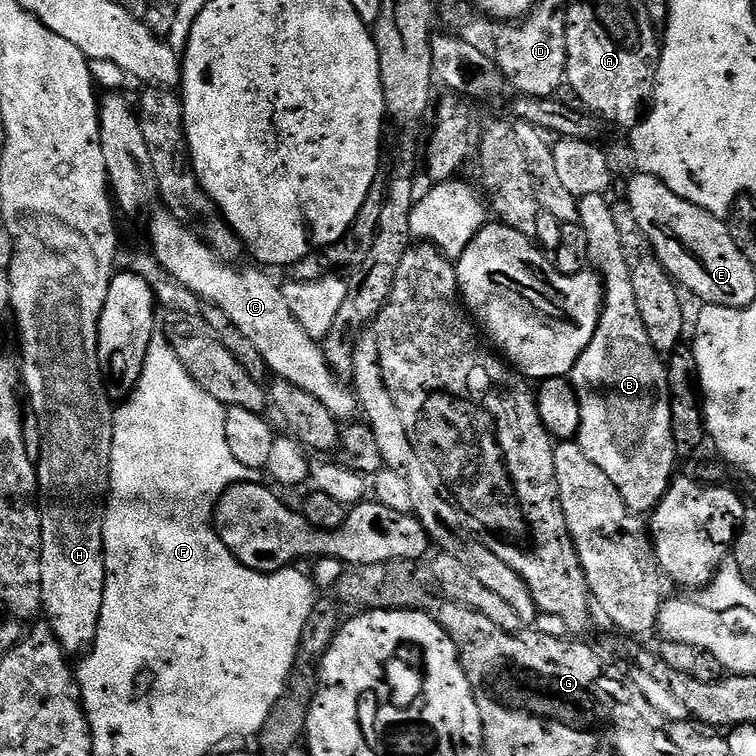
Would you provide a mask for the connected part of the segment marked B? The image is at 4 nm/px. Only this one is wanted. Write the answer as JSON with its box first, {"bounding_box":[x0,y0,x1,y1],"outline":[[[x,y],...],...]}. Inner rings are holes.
{"bounding_box":[570,194,677,514],"outline":[[[586,194],[579,197],[579,223],[586,230],[586,242],[590,242],[589,261],[598,269],[604,281],[604,308],[600,312],[600,321],[594,332],[593,340],[570,373],[572,388],[577,394],[581,406],[581,426],[578,435],[580,448],[614,482],[618,494],[626,502],[631,512],[648,514],[655,509],[661,498],[668,493],[668,486],[677,471],[676,443],[672,437],[672,411],[668,392],[668,370],[661,353],[654,350],[642,326],[642,314],[638,314],[638,301],[634,298],[632,285],[632,264],[624,253],[624,236],[620,233],[620,224],[616,221],[616,212],[605,194]]]}

